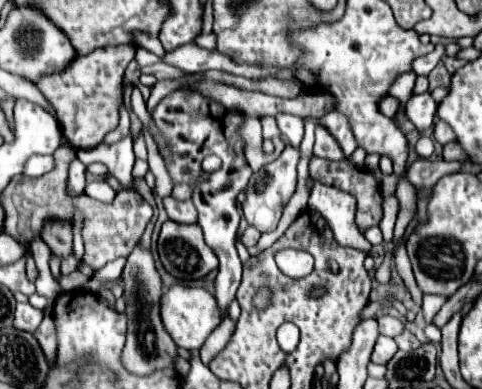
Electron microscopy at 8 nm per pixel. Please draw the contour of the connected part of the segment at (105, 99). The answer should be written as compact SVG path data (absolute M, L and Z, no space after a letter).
M135 45L101 47L85 57L73 59L61 73L43 77L37 87L55 107L63 135L75 149L91 149L103 143L105 135L119 125L119 107L123 101L123 73L135 57Z

